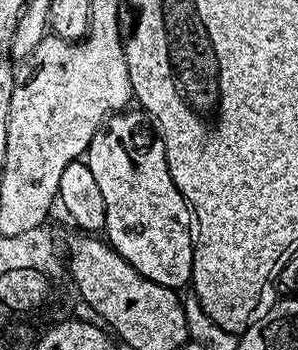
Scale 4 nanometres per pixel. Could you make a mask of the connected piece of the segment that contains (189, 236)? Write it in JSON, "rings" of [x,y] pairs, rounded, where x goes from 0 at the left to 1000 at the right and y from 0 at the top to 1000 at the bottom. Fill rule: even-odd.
{"rings":[[[440,314],[369,331],[359,349],[326,369],[285,434],[289,471],[312,494],[312,509],[352,569],[352,683],[463,786],[480,786],[544,820],[614,826],[641,803],[654,720],[641,597],[567,494],[547,394],[520,371],[490,317]]]}

